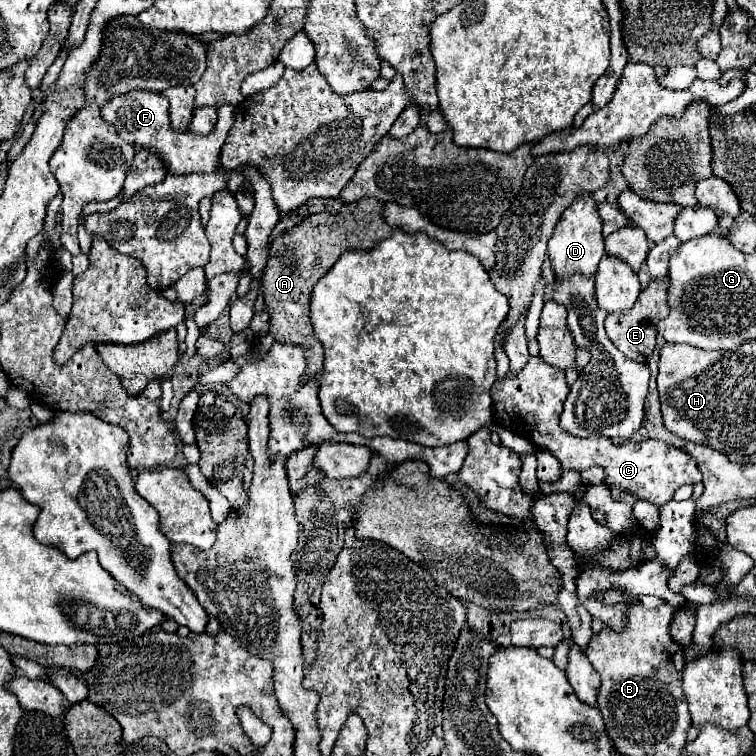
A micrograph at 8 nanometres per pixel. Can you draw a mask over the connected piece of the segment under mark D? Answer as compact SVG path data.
M584 194L576 198L576 202L564 210L562 218L558 220L552 238L548 240L548 256L554 268L554 274L558 278L566 278L574 272L596 276L598 262L604 256L604 236L602 236L602 224L598 214L598 204L592 198L592 194Z

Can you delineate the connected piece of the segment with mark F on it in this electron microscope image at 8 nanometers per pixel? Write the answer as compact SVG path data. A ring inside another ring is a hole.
M130 90L128 94L116 94L112 96L104 106L102 106L102 118L110 124L114 124L118 136L126 142L132 142L134 146L142 146L146 150L150 150L152 154L160 156L166 164L170 174L194 174L194 172L214 172L220 164L220 148L224 146L228 132L234 122L234 108L231 105L222 105L217 109L217 122L212 130L212 134L208 136L200 136L200 134L192 134L192 132L176 132L170 126L170 118L168 118L168 100L162 94L156 92L148 92L148 90Z

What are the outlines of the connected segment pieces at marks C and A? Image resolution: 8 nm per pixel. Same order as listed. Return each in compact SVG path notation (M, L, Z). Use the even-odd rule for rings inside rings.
M530 356L528 364L520 370L520 374L508 372L504 380L496 380L490 390L492 396L492 412L494 424L528 438L536 448L544 448L554 454L560 462L562 472L576 470L582 472L586 468L600 466L604 468L604 484L610 490L630 492L638 500L648 500L656 506L670 502L674 492L682 484L698 484L702 482L702 474L696 462L680 448L668 446L660 440L644 440L638 444L626 442L622 446L612 444L608 438L578 438L560 428L560 414L564 410L564 402L568 396L568 386L564 380L564 372L546 364L540 356Z
M364 198L358 202L344 204L338 214L312 214L302 224L294 226L270 244L266 270L262 276L264 300L270 310L270 334L278 342L296 342L304 348L308 360L308 376L322 372L324 348L314 338L310 324L310 298L314 284L334 266L334 262L346 250L370 250L376 242L388 238L392 228L380 218L382 202L376 198Z

